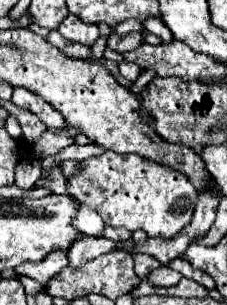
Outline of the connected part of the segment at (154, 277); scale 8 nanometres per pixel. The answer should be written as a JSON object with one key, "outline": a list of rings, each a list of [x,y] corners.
{"outline":[[[159,266],[157,270],[153,270],[147,280],[155,286],[175,286],[179,280],[181,280],[181,274],[171,270],[169,266]]]}

